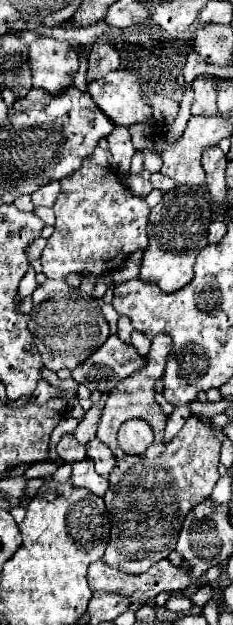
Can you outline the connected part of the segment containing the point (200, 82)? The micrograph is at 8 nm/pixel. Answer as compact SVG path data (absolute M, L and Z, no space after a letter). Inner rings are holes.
M197 76L193 82L195 90L195 100L191 106L193 116L215 116L217 114L217 104L215 104L215 84L209 76Z

